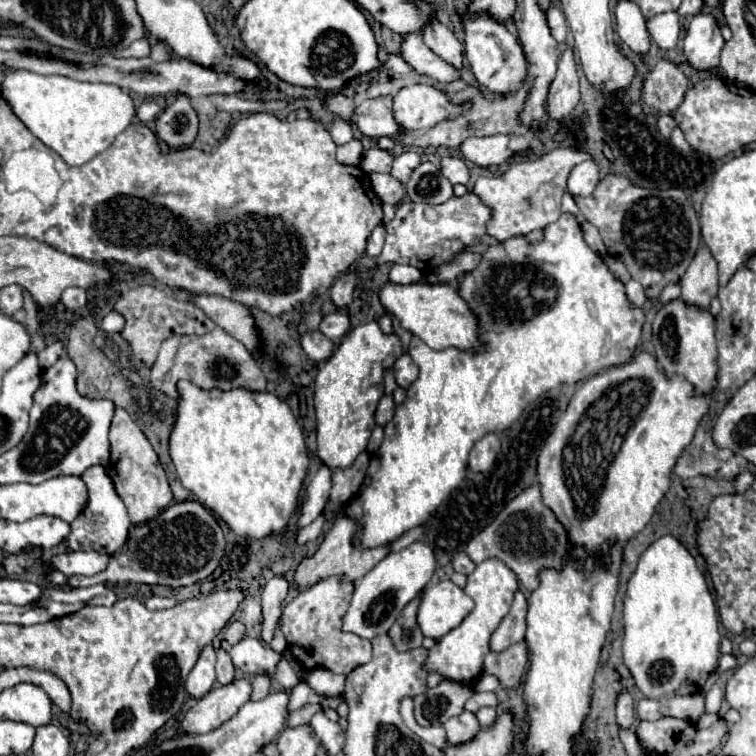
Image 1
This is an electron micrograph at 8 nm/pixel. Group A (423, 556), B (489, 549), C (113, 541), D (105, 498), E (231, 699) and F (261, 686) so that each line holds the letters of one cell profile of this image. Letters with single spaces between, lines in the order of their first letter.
A
B
C D
E
F

